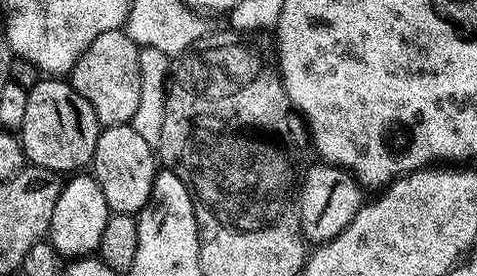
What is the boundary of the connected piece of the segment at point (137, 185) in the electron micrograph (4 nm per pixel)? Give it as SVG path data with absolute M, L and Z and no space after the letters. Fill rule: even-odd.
M131 124L109 125L101 128L100 138L92 156L91 176L95 177L112 213L139 214L146 208L158 172L158 157L154 148L142 139Z

